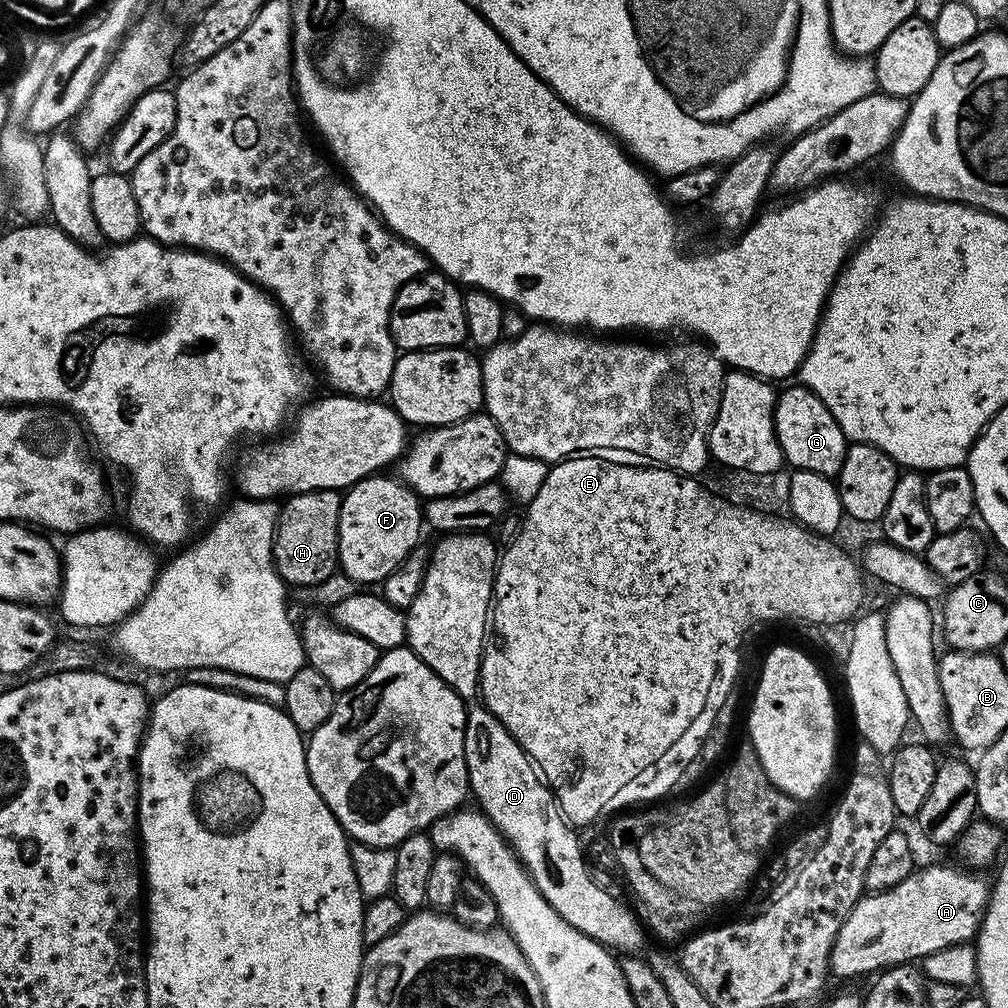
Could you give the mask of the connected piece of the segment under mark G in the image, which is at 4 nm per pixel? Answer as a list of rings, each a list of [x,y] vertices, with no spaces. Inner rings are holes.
[[[795,387],[781,391],[776,397],[774,426],[784,459],[789,465],[793,464],[793,469],[802,472],[817,472],[829,478],[839,477],[849,441],[844,439],[838,422],[834,422],[834,414],[826,410],[822,398],[806,387]]]

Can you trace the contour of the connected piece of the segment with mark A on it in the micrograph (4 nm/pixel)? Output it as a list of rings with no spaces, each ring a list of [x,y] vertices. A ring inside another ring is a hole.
[[[932,864],[929,868],[913,871],[898,886],[887,888],[885,892],[873,892],[860,897],[854,910],[842,922],[838,938],[832,947],[830,972],[836,976],[864,976],[867,972],[879,973],[885,968],[904,966],[909,962],[923,961],[955,944],[969,943],[980,931],[980,922],[984,918],[984,909],[988,906],[990,895],[989,881],[984,881],[975,871],[963,867],[951,868],[948,864]]]

